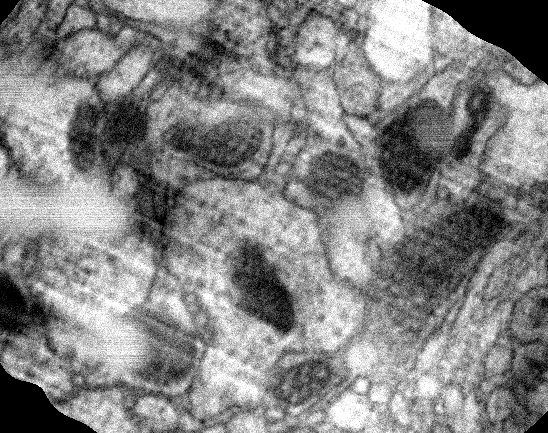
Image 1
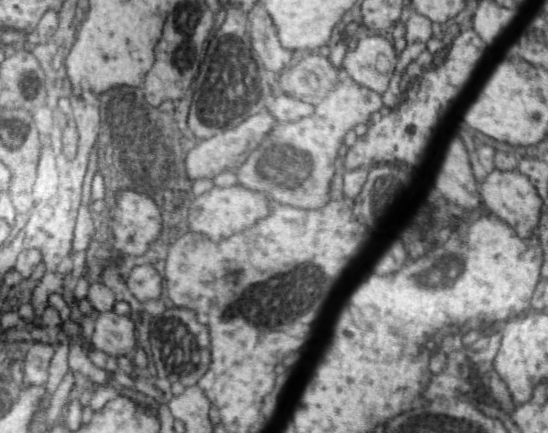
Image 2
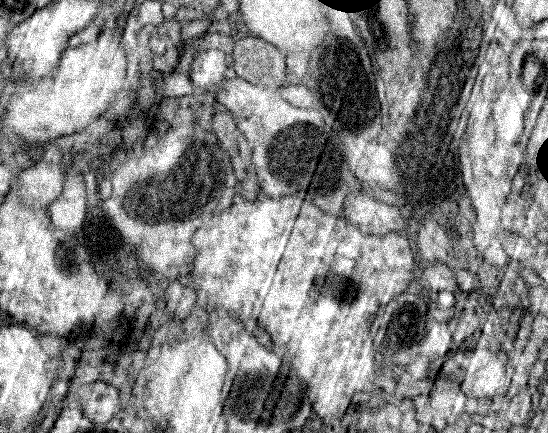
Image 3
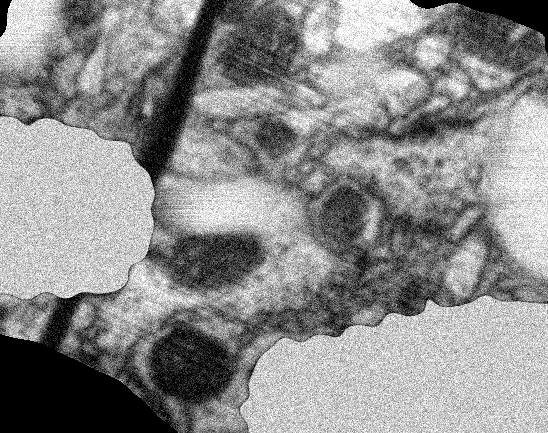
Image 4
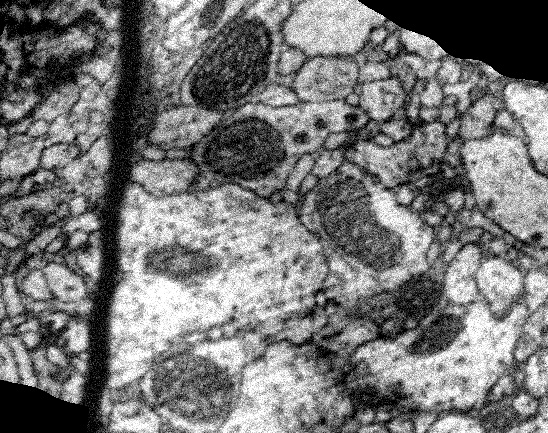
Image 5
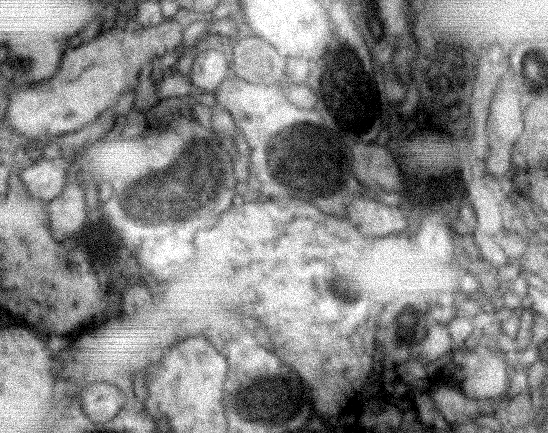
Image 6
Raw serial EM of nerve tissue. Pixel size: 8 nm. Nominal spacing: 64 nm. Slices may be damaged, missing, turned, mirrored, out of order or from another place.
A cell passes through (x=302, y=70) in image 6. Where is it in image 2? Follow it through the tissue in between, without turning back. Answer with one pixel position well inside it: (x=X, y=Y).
(x=261, y=29)

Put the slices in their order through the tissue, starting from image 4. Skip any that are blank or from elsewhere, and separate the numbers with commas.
4, 2, 1, 5, 3, 6

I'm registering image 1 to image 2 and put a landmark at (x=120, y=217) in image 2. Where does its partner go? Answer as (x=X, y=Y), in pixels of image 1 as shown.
(x=414, y=313)

